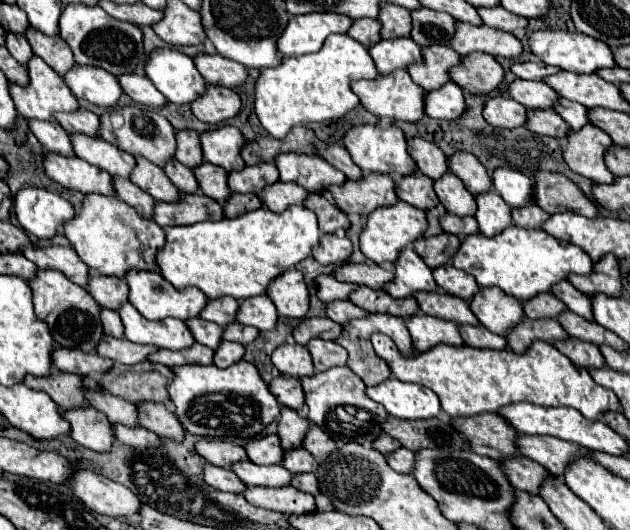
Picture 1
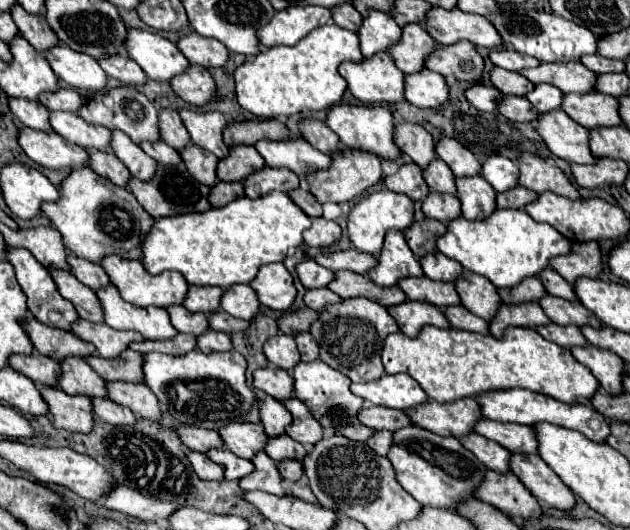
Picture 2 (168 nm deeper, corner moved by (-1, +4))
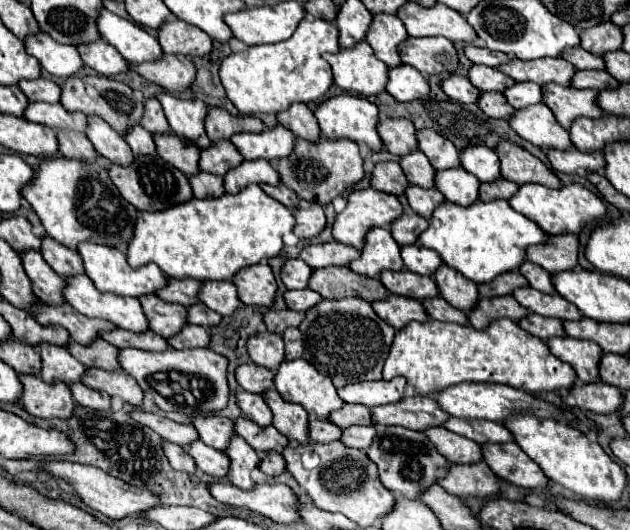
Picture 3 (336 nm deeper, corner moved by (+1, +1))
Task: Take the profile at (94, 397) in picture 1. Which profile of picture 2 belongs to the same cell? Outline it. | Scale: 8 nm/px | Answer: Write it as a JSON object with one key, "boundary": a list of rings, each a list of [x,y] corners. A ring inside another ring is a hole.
{"boundary":[[[82,358],[62,360],[62,376],[58,386],[68,394],[84,394],[88,398],[108,398],[106,382]]]}

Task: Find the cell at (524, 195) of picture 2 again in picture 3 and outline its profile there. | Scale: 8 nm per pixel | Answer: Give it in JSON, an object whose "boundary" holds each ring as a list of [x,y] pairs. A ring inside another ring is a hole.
{"boundary":[[[496,179],[490,183],[480,183],[480,201],[492,201],[492,199],[510,199],[518,191],[518,185],[508,179]]]}

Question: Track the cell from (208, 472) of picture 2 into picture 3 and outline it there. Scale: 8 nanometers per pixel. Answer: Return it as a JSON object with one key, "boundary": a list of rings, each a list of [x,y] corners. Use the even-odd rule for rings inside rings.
{"boundary":[[[162,441],[162,451],[164,451],[168,463],[172,465],[172,469],[180,469],[180,471],[186,471],[186,473],[194,473],[194,471],[196,471],[194,461],[190,459],[190,455],[184,453],[182,447],[178,447],[178,445],[174,445],[174,443]]]}

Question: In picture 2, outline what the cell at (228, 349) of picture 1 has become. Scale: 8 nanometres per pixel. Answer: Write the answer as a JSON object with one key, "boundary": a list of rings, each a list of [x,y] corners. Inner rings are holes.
{"boundary":[[[208,330],[206,334],[198,336],[198,350],[204,350],[206,354],[212,354],[212,352],[228,352],[228,350],[232,350],[232,340],[224,332]]]}

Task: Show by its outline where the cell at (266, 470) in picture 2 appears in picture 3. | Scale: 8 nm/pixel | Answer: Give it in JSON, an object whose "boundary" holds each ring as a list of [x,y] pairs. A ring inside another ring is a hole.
{"boundary":[[[240,435],[230,437],[228,449],[224,453],[230,459],[228,479],[240,489],[254,487],[256,483],[250,479],[250,469],[256,469],[256,465],[260,463],[258,453]]]}

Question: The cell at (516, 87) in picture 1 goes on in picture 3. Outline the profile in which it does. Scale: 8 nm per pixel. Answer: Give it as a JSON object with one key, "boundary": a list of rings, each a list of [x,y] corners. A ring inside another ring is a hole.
{"boundary":[[[472,65],[468,69],[468,81],[480,91],[504,91],[506,87],[514,85],[514,79],[486,65]]]}

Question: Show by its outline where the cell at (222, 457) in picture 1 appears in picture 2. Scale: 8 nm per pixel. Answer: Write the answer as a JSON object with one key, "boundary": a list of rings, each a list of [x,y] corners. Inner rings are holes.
{"boundary":[[[180,426],[178,432],[180,432],[180,440],[188,446],[188,450],[206,454],[212,448],[224,448],[224,440],[214,430],[196,428],[196,426]]]}

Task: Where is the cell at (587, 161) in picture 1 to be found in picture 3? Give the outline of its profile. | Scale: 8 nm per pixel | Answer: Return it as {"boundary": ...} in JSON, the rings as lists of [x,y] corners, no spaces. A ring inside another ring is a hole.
{"boundary":[[[544,103],[528,105],[528,107],[514,111],[508,123],[522,139],[542,149],[556,147],[564,151],[566,147],[572,147],[568,131],[558,127],[558,121],[554,119],[552,111]]]}

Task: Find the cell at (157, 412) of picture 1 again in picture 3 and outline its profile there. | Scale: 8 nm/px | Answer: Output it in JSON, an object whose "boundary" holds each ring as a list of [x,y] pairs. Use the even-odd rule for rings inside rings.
{"boundary":[[[88,367],[84,371],[84,375],[82,375],[82,383],[86,387],[90,387],[90,389],[106,391],[112,397],[114,395],[122,397],[124,401],[128,401],[134,407],[138,407],[142,403],[142,389],[122,369],[118,369],[118,371],[102,371],[98,367]]]}

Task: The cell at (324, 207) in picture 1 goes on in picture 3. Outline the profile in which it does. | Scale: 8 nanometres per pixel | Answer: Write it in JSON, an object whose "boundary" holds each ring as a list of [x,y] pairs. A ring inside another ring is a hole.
{"boundary":[[[260,185],[260,189],[266,193],[266,195],[270,195],[270,197],[274,197],[276,201],[280,201],[282,205],[286,205],[286,207],[290,207],[290,209],[294,209],[294,207],[298,207],[298,195],[294,195],[294,191],[290,191],[286,185]]]}

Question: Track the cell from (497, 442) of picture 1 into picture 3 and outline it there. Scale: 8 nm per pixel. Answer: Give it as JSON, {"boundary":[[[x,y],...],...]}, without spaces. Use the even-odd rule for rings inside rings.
{"boundary":[[[404,397],[394,405],[372,407],[374,425],[402,425],[416,431],[426,427],[442,425],[450,415],[446,415],[432,397]]]}

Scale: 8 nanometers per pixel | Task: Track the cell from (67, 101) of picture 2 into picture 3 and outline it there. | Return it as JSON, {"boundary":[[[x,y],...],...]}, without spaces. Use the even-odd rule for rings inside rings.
{"boundary":[[[44,77],[38,79],[22,79],[18,83],[20,91],[30,99],[30,101],[46,101],[46,103],[58,103],[60,101],[60,87]]]}

